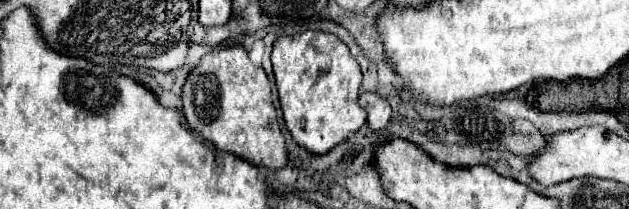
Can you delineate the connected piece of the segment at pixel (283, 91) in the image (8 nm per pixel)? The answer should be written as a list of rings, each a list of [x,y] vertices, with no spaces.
[[[305,31],[293,37],[277,37],[271,61],[287,129],[301,147],[311,153],[327,153],[365,123],[367,113],[359,105],[359,63],[335,35]]]

